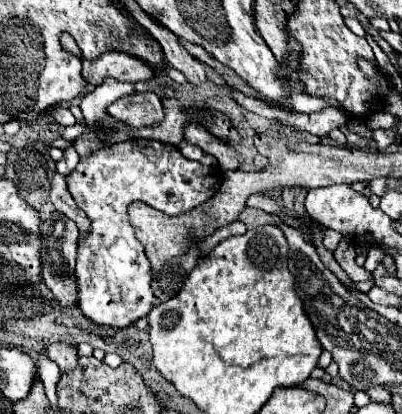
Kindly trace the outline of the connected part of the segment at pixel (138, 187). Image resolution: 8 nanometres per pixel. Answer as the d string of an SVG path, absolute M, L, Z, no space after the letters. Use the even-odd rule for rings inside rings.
M132 139L100 149L90 157L80 157L80 163L72 175L66 177L66 183L76 205L84 209L92 221L90 235L78 243L76 277L80 309L86 319L96 325L114 329L128 327L154 309L156 297L150 287L150 263L142 243L134 235L126 207L140 199L166 215L186 213L208 201L220 189L222 175L218 167L184 159L174 145Z

